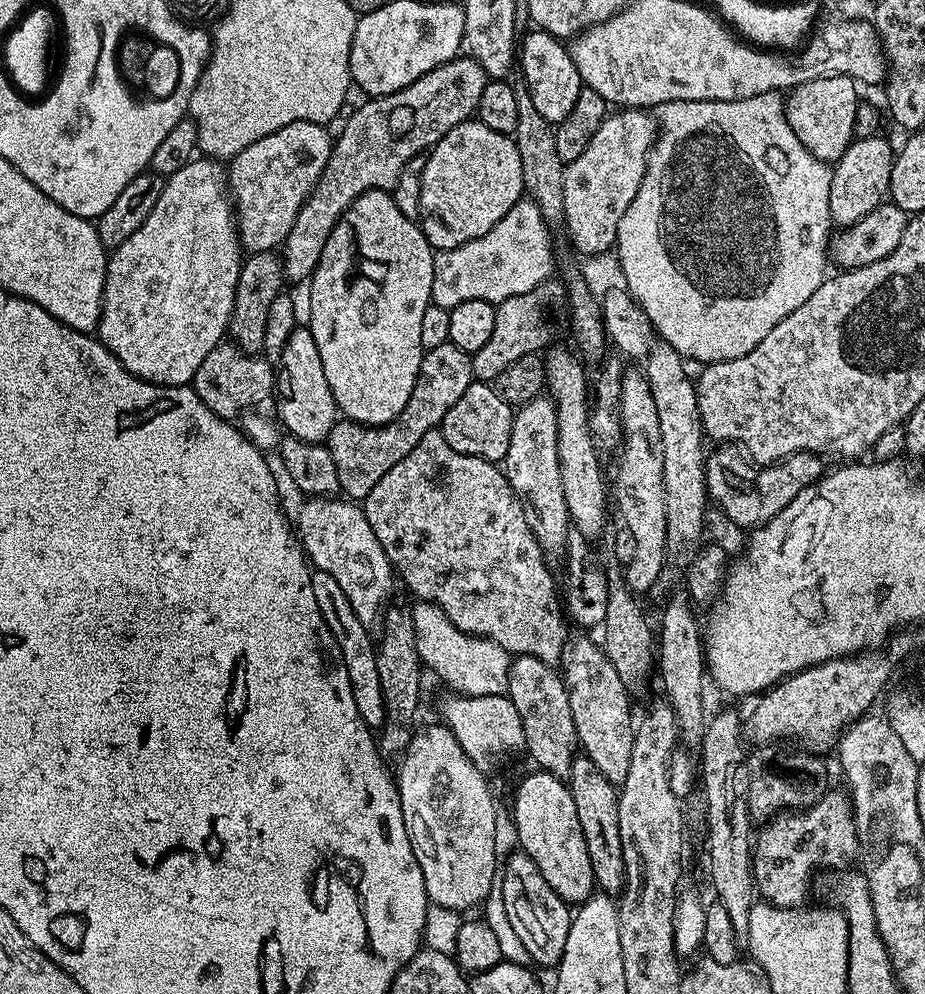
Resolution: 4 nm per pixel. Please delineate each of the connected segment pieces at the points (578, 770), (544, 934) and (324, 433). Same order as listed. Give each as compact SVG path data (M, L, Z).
M577 755L572 763L570 774L566 778L568 789L572 792L574 806L578 809L578 823L582 825L582 838L586 838L586 854L590 854L590 866L594 870L596 888L603 895L619 897L626 882L626 862L622 858L622 833L618 830L618 798L617 785L611 784L590 762L586 755Z
M516 850L509 858L508 865L505 868L503 865L498 886L502 890L502 902L506 902L506 915L518 933L518 939L526 945L532 964L541 964L544 968L550 967L549 969L559 965L566 950L566 934L570 934L572 925L573 913L569 905L558 898L554 890L550 890L550 882L542 878L538 866L534 866L532 859L522 850Z
M298 326L290 334L275 374L275 391L281 396L280 401L275 401L276 412L280 415L279 423L286 429L287 435L302 442L324 444L336 425L338 409L330 394L330 382L326 382L326 370L322 370L322 358L318 355L314 334L307 326Z

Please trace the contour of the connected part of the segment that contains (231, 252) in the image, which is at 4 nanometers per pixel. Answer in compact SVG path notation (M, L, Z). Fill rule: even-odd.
M193 158L188 164L182 166L177 173L167 177L164 182L162 195L154 210L150 210L150 218L122 242L122 246L111 249L106 270L106 282L104 283L104 301L100 307L100 326L98 338L122 362L122 366L130 374L134 374L139 380L145 380L151 384L165 384L167 388L179 388L191 385L194 374L198 374L198 366L202 366L206 354L214 350L225 339L228 331L228 323L234 310L234 294L238 286L238 274L242 263L242 245L240 242L240 230L236 223L236 213L232 198L228 190L228 174L225 165L221 161L211 158Z

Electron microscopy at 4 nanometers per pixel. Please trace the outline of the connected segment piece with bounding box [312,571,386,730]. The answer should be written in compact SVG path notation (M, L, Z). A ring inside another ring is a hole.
M313 571L312 585L314 598L318 598L318 610L322 610L322 618L326 618L326 626L330 626L330 634L334 634L334 642L338 642L338 650L342 650L342 662L346 666L346 674L350 678L350 690L354 690L354 706L358 706L358 714L362 714L362 722L373 730L384 726L386 706L382 698L382 682L378 678L378 662L376 661L376 644L373 637L358 622L358 614L354 614L354 606L350 606L350 598L342 594L342 586L330 578L330 574Z

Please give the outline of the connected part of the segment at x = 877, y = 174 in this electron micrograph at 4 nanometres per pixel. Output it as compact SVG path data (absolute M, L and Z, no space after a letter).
M880 134L870 137L853 139L852 145L842 154L842 158L835 161L830 178L830 214L833 225L840 228L849 228L854 222L866 218L870 210L874 210L878 205L885 203L890 186L890 174L892 173L892 162L894 159L894 144L888 140L883 140Z

